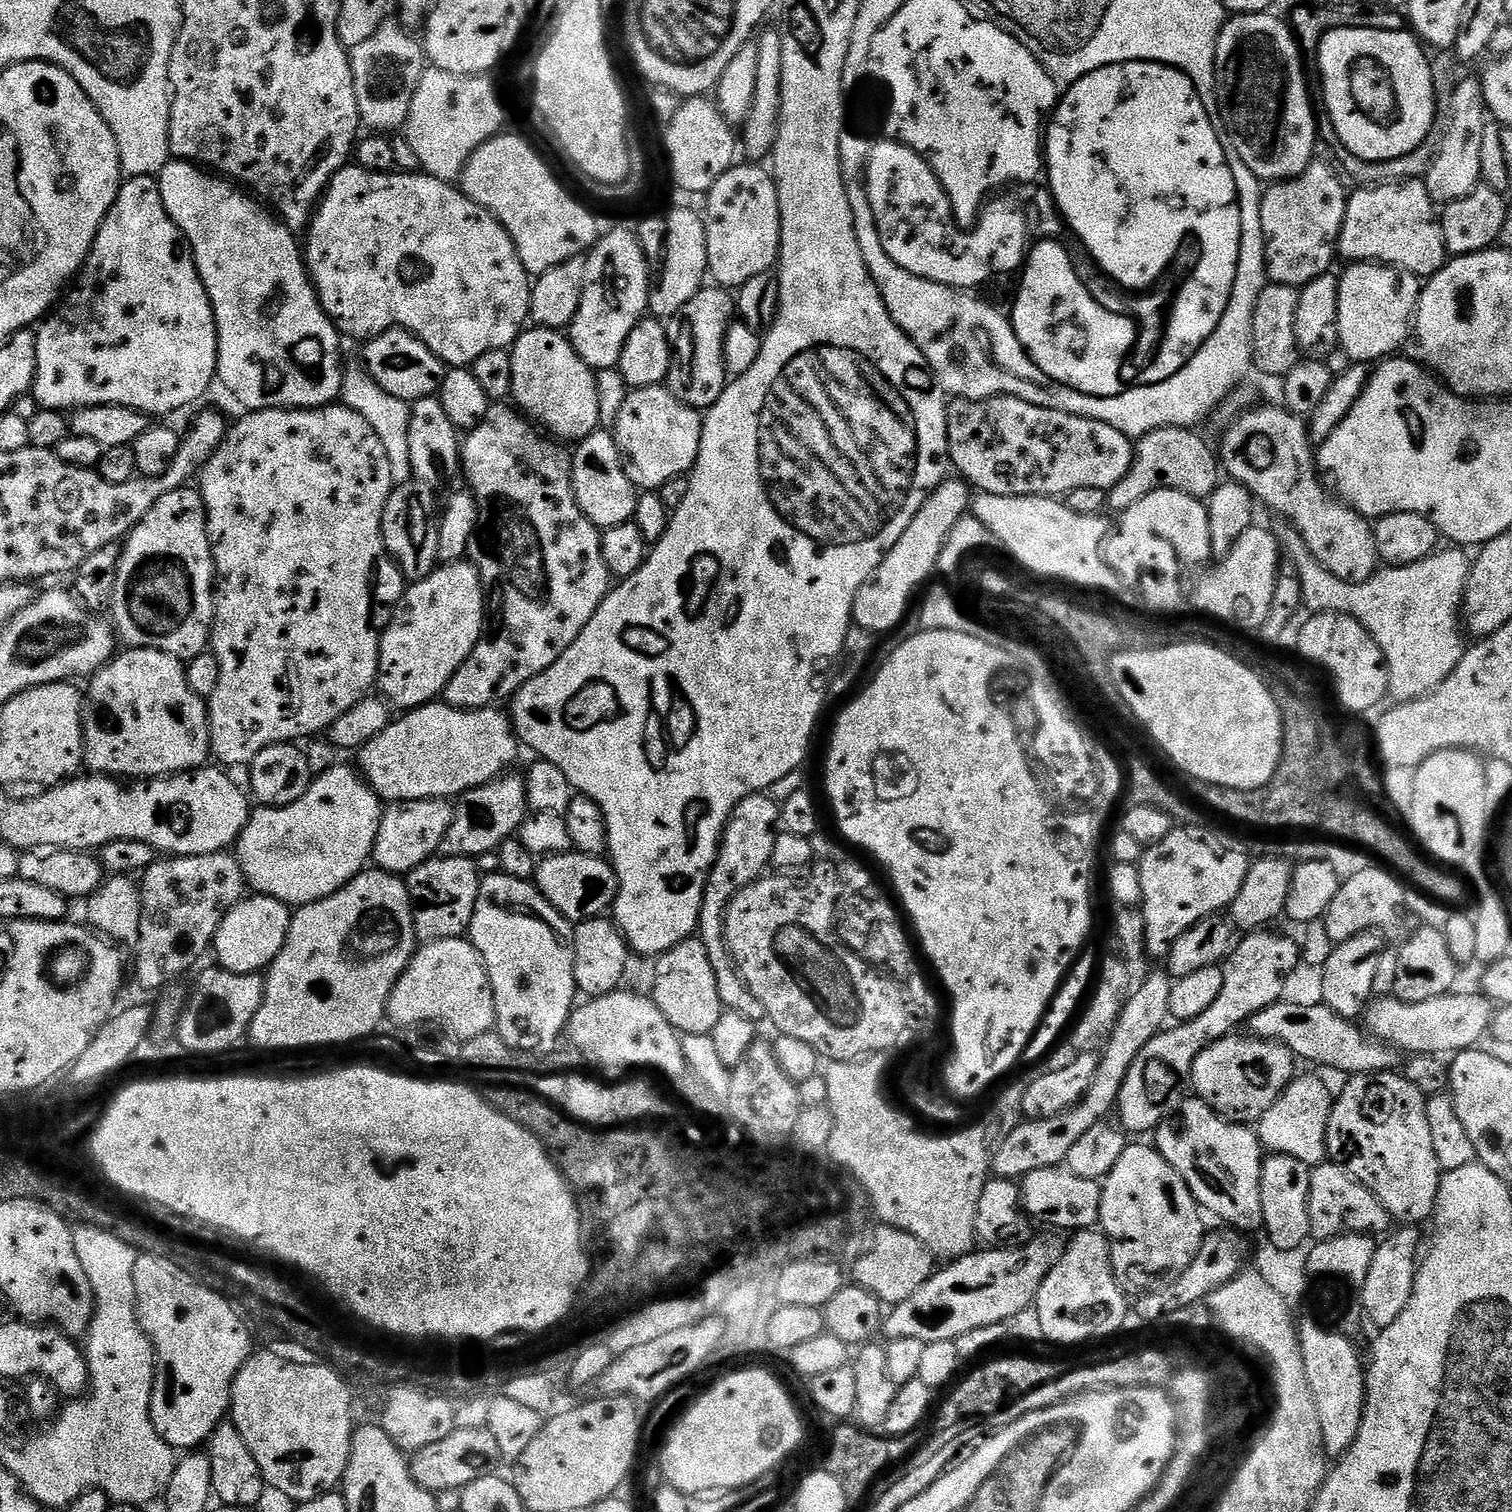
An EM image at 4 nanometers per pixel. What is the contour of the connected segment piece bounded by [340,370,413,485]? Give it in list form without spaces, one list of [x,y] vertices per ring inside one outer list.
[[[366,370],[360,372],[345,371],[344,389],[340,392],[340,400],[344,407],[362,414],[366,422],[374,429],[374,434],[386,446],[386,458],[390,458],[390,474],[393,485],[407,484],[413,479],[412,467],[410,466],[410,418],[412,409],[409,401],[394,398],[394,394],[388,394],[378,384],[374,377]]]

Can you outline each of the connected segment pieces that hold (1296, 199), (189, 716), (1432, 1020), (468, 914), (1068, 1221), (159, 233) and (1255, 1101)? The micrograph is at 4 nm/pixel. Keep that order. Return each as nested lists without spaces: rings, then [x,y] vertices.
[[[1313,162],[1301,176],[1273,183],[1263,189],[1260,217],[1266,276],[1271,283],[1300,290],[1333,271],[1332,263],[1338,260],[1340,231],[1349,197],[1335,170],[1331,164]]]
[[[128,648],[121,651],[119,655],[108,661],[99,672],[91,677],[88,692],[86,688],[86,699],[84,702],[84,764],[87,771],[92,774],[107,774],[113,778],[128,778],[124,776],[136,776],[132,778],[167,778],[176,775],[177,772],[191,772],[198,768],[203,768],[209,763],[210,753],[212,751],[212,739],[210,738],[210,730],[208,729],[208,705],[201,700],[199,696],[194,694],[194,690],[190,690],[190,686],[186,682],[186,674],[184,673],[185,665],[178,658],[174,658],[170,654],[166,654],[162,650],[154,650],[153,648]]]
[[[1453,990],[1427,1002],[1413,1004],[1404,1004],[1395,998],[1373,999],[1366,1008],[1367,1031],[1404,1054],[1421,1052],[1444,1058],[1449,1054],[1475,1049],[1482,1034],[1491,1029],[1494,1005],[1479,991],[1460,991]]]
[[[437,855],[407,873],[408,897],[412,900],[417,941],[461,939],[474,918],[481,879],[482,874],[476,868],[475,859],[466,856]]]
[[[1067,1166],[1034,1170],[1022,1178],[1020,1197],[1033,1221],[1041,1220],[1052,1228],[1092,1230],[1100,1223],[1101,1185],[1090,1178],[1078,1178]]]
[[[134,176],[121,183],[118,198],[109,210],[108,217],[102,222],[96,235],[96,241],[92,243],[88,261],[80,269],[75,284],[76,289],[72,293],[69,291],[63,297],[59,307],[39,325],[36,332],[36,382],[32,386],[31,395],[41,409],[49,408],[55,412],[68,414],[78,408],[117,404],[155,418],[155,416],[164,416],[167,412],[176,412],[179,408],[188,408],[195,400],[200,400],[207,394],[212,380],[214,384],[217,379],[216,364],[219,362],[219,338],[216,333],[214,310],[210,298],[206,294],[206,286],[196,269],[192,248],[188,245],[184,232],[178,230],[178,226],[172,221],[170,214],[166,214],[166,206],[162,202],[157,177]]]
[[[1233,1034],[1202,1050],[1192,1067],[1190,1084],[1191,1087],[1196,1087],[1195,1095],[1205,1100],[1219,1116],[1229,1122],[1252,1126],[1260,1121],[1262,1114],[1266,1114],[1273,1102],[1288,1089],[1288,1084],[1294,1079],[1294,1057],[1288,1049],[1280,1044],[1273,1044],[1270,1040],[1247,1039],[1243,1040],[1240,1034]]]

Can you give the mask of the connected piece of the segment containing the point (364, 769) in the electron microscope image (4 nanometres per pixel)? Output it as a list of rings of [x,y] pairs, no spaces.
[[[433,702],[423,704],[421,708],[413,708],[405,711],[401,720],[393,719],[386,726],[386,730],[382,730],[382,734],[378,734],[378,738],[374,738],[367,746],[359,749],[360,764],[358,763],[358,771],[361,776],[367,780],[370,787],[376,791],[377,796],[384,802],[403,802],[406,800],[446,800],[449,798],[459,798],[465,792],[469,792],[471,788],[477,788],[483,784],[489,784],[491,780],[496,780],[499,776],[505,775],[509,771],[508,768],[516,760],[516,748],[518,749],[518,741],[516,732],[512,729],[512,721],[507,711],[499,712],[499,707],[491,708],[451,708],[443,702]]]

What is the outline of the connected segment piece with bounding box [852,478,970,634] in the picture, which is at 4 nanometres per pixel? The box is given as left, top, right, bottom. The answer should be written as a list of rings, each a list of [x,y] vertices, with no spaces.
[[[949,478],[929,494],[922,510],[914,514],[914,522],[906,526],[906,534],[902,534],[902,538],[898,538],[898,542],[894,542],[894,546],[885,554],[875,577],[862,586],[852,611],[856,626],[875,634],[882,634],[899,626],[900,619],[908,608],[908,599],[915,594],[916,587],[931,572],[937,571],[938,554],[942,554],[942,546],[950,530],[954,530],[962,517],[969,515],[968,492],[970,493],[969,485],[963,479]]]

